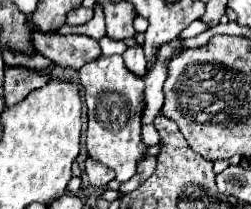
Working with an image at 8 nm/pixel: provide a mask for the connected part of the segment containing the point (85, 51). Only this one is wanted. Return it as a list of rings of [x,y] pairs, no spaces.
[[[32,34],[34,48],[38,54],[50,58],[58,66],[70,66],[74,70],[80,70],[86,62],[92,62],[102,54],[100,44],[84,34]]]

